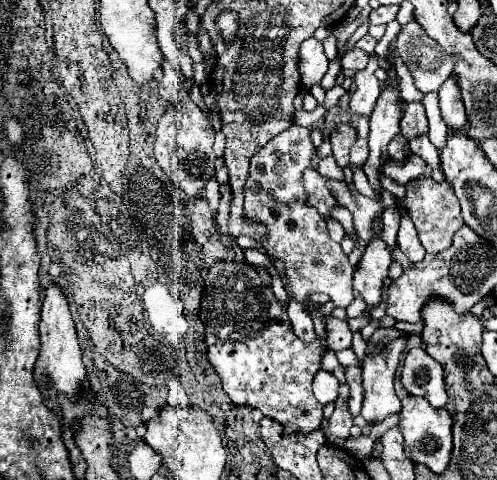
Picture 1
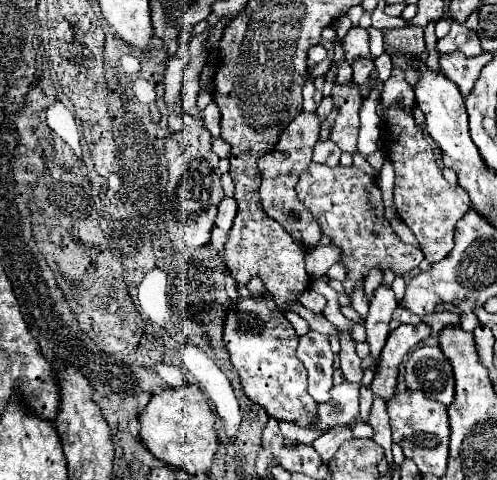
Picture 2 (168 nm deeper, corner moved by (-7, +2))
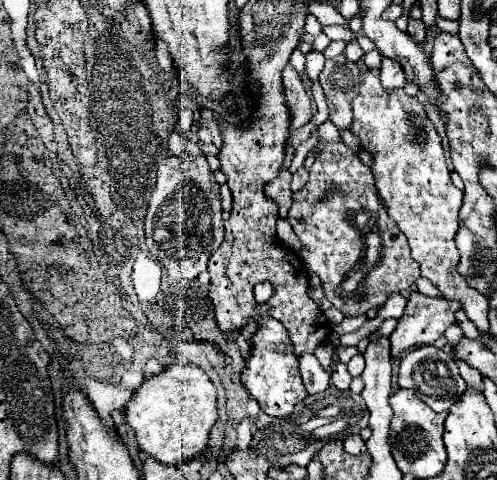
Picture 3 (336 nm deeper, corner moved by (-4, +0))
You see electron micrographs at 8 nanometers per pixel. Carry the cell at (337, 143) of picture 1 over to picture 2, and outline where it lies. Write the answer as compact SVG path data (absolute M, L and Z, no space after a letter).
M333 84L331 88L333 106L337 108L337 118L331 130L331 140L343 150L353 154L357 150L359 134L359 106L361 94L355 84Z

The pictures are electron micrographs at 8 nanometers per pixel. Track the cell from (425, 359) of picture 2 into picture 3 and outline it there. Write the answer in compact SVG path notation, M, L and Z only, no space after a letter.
M422 346L408 352L400 362L398 384L400 388L414 390L420 400L424 400L430 408L434 408L434 412L448 412L448 408L460 398L460 392L464 392L466 388L466 382L458 374L454 358L436 346Z

